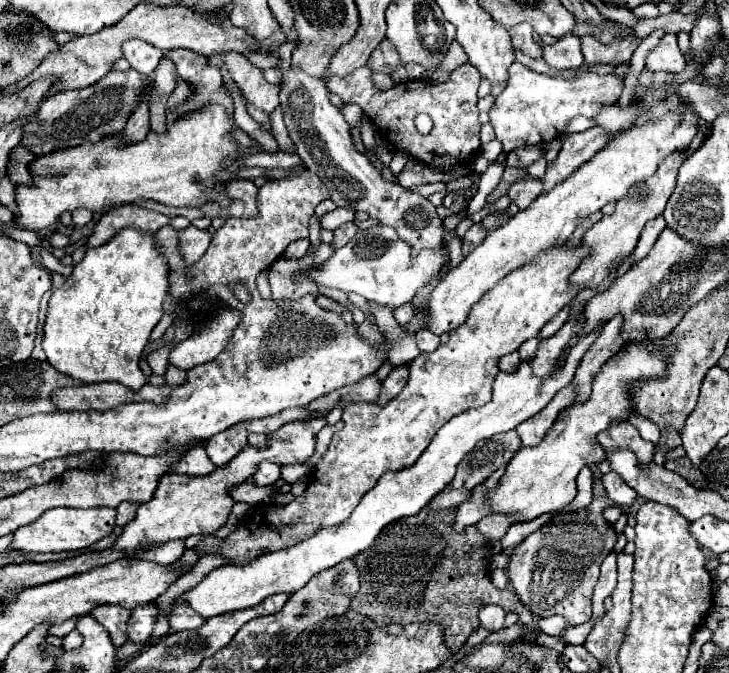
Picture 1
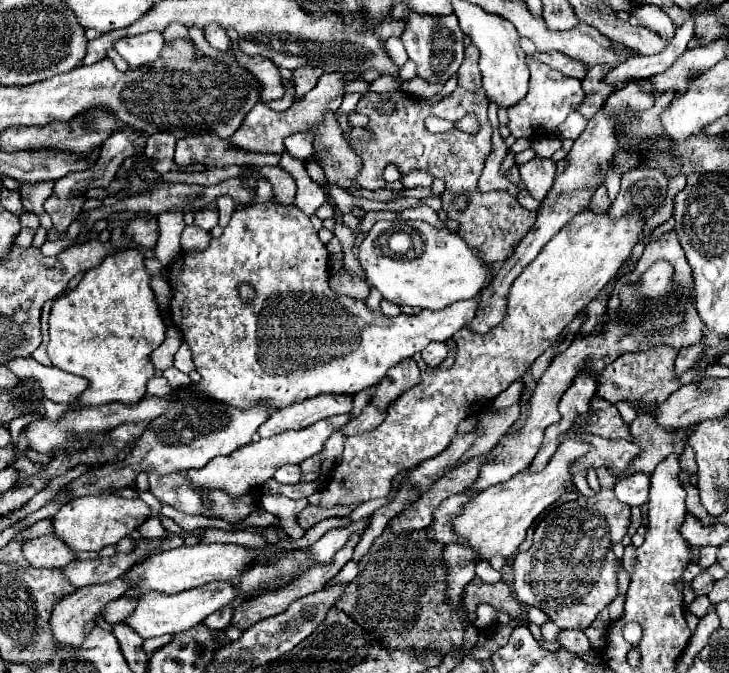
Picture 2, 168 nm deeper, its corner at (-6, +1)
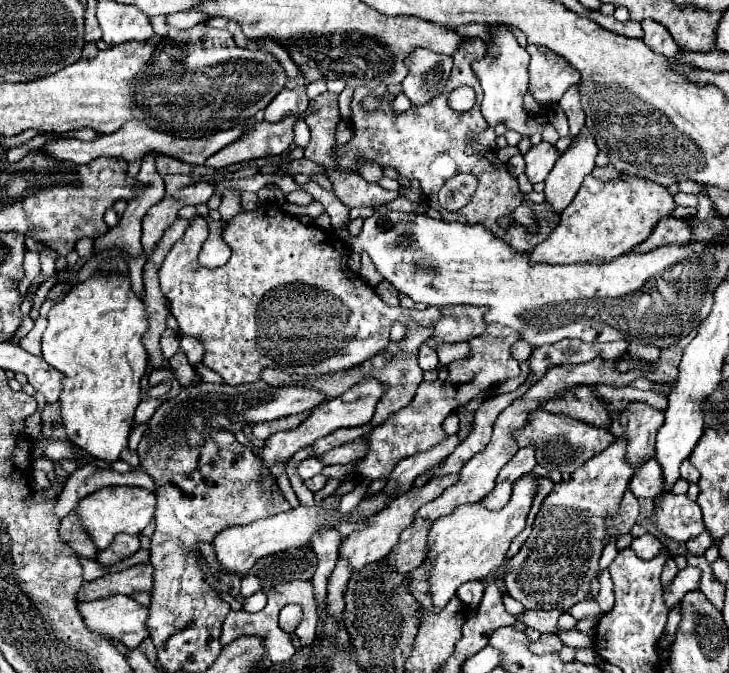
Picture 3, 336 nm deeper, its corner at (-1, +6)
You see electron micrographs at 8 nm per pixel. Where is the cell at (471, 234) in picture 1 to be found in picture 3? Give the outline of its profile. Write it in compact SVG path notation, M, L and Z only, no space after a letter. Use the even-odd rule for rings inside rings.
M470 37L468 41L464 41L452 57L454 67L452 67L452 75L450 75L444 91L434 101L428 101L426 105L420 105L420 107L410 107L404 113L392 111L394 97L388 93L386 87L376 89L376 93L382 95L382 99L384 99L382 107L376 113L362 111L360 101L366 95L374 95L374 89L358 87L354 91L354 97L350 103L354 133L346 145L338 145L338 167L346 169L348 173L360 173L362 163L376 163L380 167L396 169L402 177L420 181L426 203L432 209L440 211L444 221L458 221L458 223L466 223L466 225L482 225L482 227L490 229L490 233L494 233L496 237L502 237L502 241L506 241L514 251L530 251L534 245L542 243L550 235L550 231L558 223L558 215L550 209L548 203L542 203L542 205L530 205L534 209L534 215L536 215L536 231L532 231L520 223L514 223L514 221L508 227L502 227L498 223L500 217L508 217L518 205L524 203L524 199L522 199L522 193L518 189L516 177L512 177L508 169L502 169L504 165L496 157L496 153L472 139L472 135L484 133L488 129L486 119L480 113L482 87L480 87L480 83L478 83L478 79L470 67L472 61L484 57L484 53L486 53L486 45L482 39ZM462 85L470 85L476 91L476 105L466 113L458 113L448 105L448 95L456 87L462 87ZM460 171L474 173L480 179L480 185L478 185L472 201L464 209L450 213L446 209L440 209L436 195L438 195L438 189L444 185L444 181L458 175Z

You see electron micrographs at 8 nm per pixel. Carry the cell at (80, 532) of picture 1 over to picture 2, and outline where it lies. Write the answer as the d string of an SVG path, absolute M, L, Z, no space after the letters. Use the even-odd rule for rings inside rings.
M99 494L99 496L83 496L83 498L73 498L69 504L65 504L59 514L53 518L55 534L71 546L71 550L79 552L99 552L105 546L117 544L121 538L129 536L133 530L137 530L147 518L151 516L151 508L139 500L127 500L117 494Z

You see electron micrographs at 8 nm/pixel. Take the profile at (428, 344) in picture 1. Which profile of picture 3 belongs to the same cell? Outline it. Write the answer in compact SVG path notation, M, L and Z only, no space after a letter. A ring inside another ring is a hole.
M424 343L424 345L420 347L420 353L418 353L418 363L420 363L420 367L422 367L424 371L436 369L436 365L438 365L438 355L436 355L436 351L430 349L430 347Z

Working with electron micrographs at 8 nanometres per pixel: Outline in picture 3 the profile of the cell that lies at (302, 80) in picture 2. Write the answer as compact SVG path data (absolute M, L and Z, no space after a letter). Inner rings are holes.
M298 87L292 91L282 91L274 101L264 109L266 121L280 121L288 113L302 113L308 107L310 99L306 97L306 87Z

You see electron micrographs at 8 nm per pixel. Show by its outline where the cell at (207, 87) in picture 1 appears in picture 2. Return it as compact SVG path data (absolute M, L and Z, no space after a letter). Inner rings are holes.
M174 22L166 28L163 36L166 42L172 42L174 38L184 38L192 42L192 40L189 38L189 35L187 34L187 30L188 29L185 26Z

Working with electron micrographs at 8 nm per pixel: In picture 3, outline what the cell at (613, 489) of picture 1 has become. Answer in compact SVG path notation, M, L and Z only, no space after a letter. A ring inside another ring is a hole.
M654 459L642 465L642 469L638 469L638 473L634 473L634 477L630 479L628 489L634 493L634 497L642 497L642 499L656 497L662 491L660 465Z

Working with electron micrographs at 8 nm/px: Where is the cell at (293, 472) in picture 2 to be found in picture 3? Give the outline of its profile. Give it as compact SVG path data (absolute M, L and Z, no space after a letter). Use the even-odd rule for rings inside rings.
M308 457L304 461L300 461L296 465L296 473L306 481L306 479L312 479L314 475L318 475L322 471L322 463L316 459L316 457Z

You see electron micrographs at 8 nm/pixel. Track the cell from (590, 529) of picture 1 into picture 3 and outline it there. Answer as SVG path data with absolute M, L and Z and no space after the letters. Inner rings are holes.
M622 437L614 441L610 447L606 447L600 455L594 455L590 461L586 461L584 467L572 473L570 481L556 483L554 491L544 499L536 519L534 529L518 555L508 559L506 565L506 591L510 597L518 599L526 609L558 609L558 611L570 611L580 601L590 601L590 585L592 579L598 575L598 559L602 555L604 539L606 539L606 517L610 513L618 511L618 501L622 501L622 493L628 487L628 481L634 475L634 465L626 461L626 441Z

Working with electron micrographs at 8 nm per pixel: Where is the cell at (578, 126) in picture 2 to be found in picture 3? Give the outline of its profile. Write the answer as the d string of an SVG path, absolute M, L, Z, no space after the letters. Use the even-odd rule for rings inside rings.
M492 25L488 33L490 33L490 39L486 41L486 55L472 63L472 69L484 89L482 115L486 117L490 127L504 121L508 129L512 129L520 135L530 137L535 133L542 133L546 125L550 125L550 123L536 122L522 107L522 97L528 89L528 51L518 45L518 41L508 25Z

